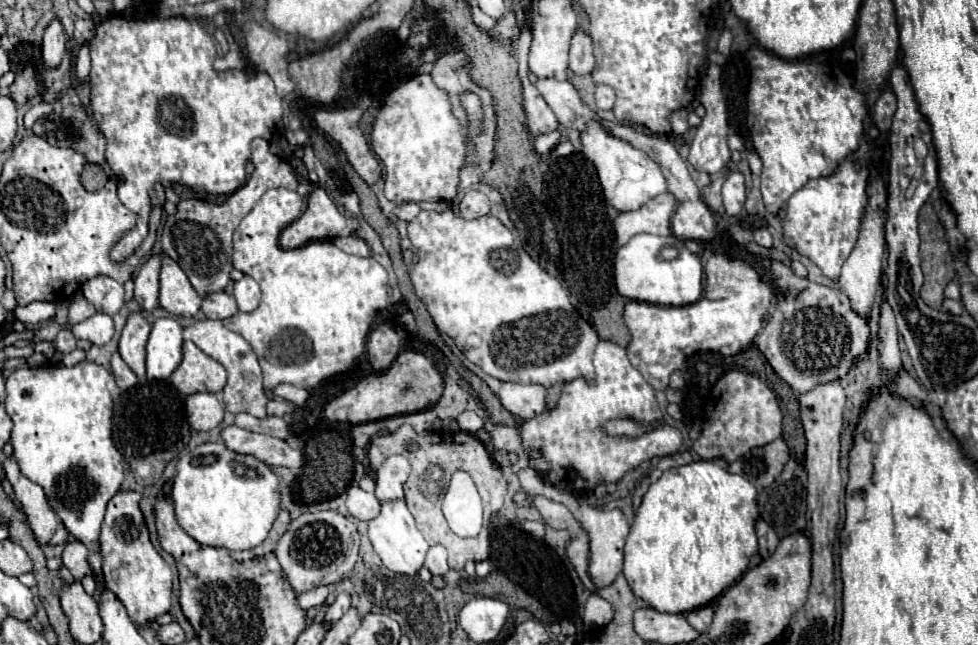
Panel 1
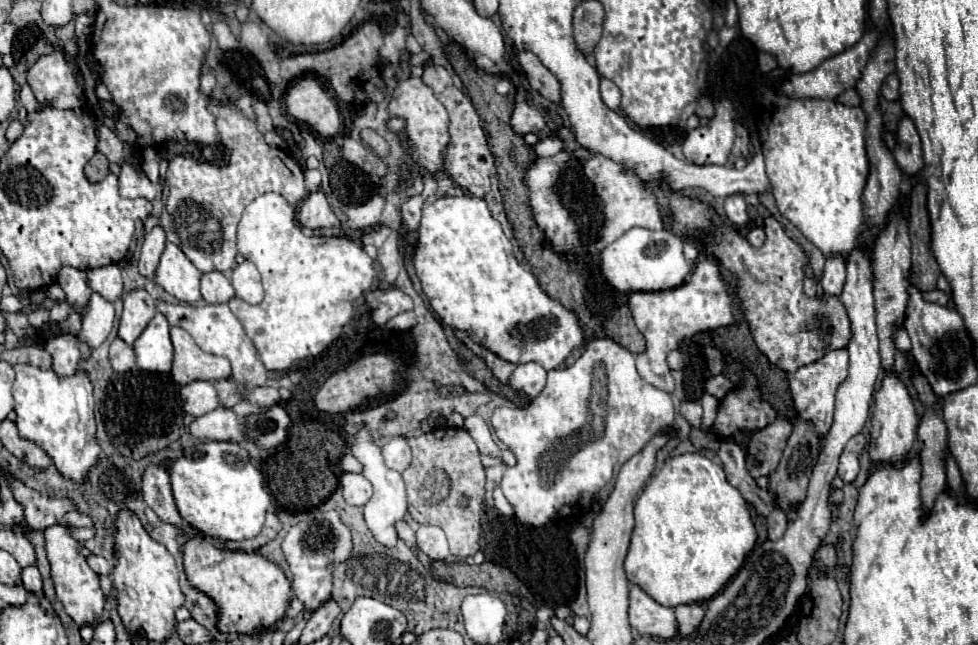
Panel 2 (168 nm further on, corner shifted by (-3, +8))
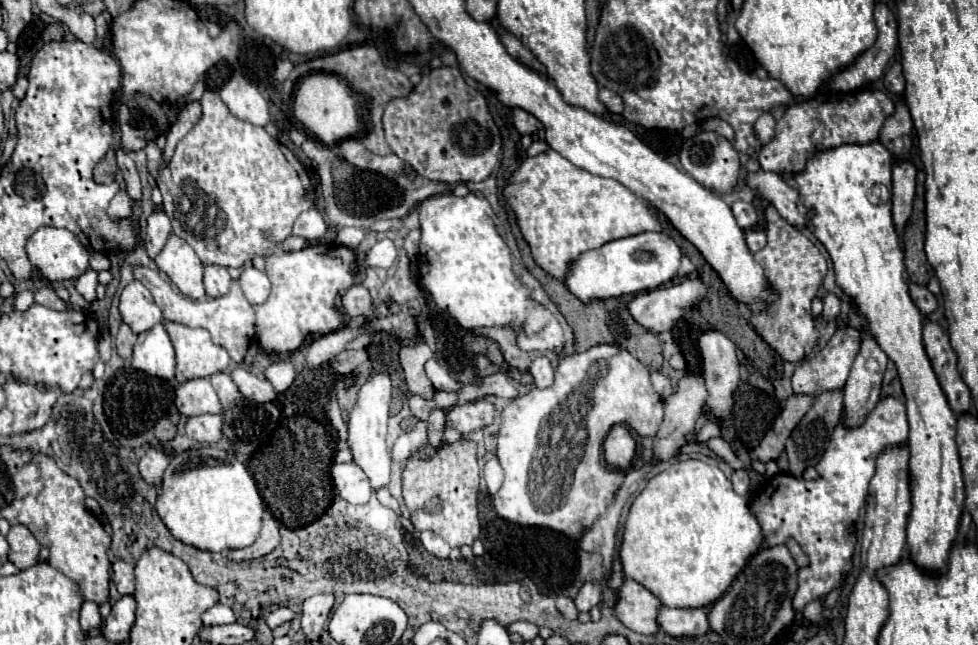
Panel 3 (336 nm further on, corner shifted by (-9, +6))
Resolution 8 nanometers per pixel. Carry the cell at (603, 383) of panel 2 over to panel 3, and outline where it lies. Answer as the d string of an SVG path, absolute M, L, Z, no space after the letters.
M596 345L584 353L562 355L556 379L550 387L530 387L526 395L510 401L500 413L496 457L504 469L504 483L492 497L496 513L512 523L548 527L572 539L580 539L614 501L624 481L622 471L610 469L602 461L604 437L618 423L628 425L642 437L656 435L662 423L662 397L650 383L650 371L634 355L616 345Z

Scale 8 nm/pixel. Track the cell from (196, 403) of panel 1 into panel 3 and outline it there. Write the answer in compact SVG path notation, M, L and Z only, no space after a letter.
M190 379L176 387L176 399L174 399L178 411L186 417L192 415L204 415L204 413L220 413L222 405L214 391L214 387L208 383L208 379Z

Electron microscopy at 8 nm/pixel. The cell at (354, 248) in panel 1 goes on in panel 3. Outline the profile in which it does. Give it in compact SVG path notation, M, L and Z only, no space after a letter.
M380 239L374 247L372 247L372 265L374 267L382 267L388 269L398 257L398 251L394 247L394 243L390 239Z

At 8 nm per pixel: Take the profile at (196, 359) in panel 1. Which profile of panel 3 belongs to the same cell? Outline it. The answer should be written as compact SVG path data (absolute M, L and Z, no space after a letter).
M164 321L164 327L176 349L178 383L196 377L210 377L216 371L228 371L230 357L226 349L216 345L206 329L192 329L172 321Z

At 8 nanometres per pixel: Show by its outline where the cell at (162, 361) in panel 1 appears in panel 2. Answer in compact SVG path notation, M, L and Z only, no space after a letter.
M156 313L144 333L134 343L136 365L144 371L170 373L174 347L170 339L170 323L164 313Z

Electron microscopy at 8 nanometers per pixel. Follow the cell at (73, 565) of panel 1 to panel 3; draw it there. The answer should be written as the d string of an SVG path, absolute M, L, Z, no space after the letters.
M116 559L112 563L112 581L120 595L132 595L134 593L134 565Z

